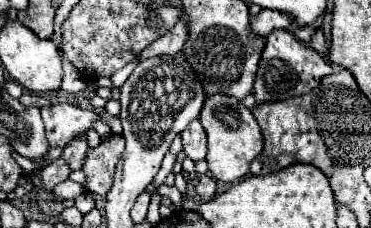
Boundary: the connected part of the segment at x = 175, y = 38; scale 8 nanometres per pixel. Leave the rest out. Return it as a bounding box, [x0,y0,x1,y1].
[138,20,188,60]

